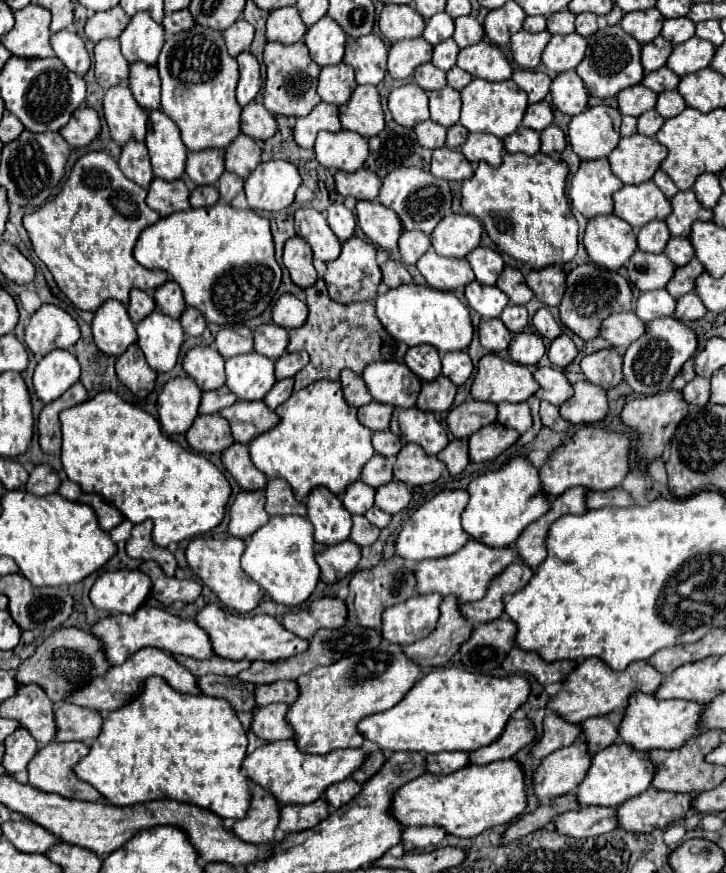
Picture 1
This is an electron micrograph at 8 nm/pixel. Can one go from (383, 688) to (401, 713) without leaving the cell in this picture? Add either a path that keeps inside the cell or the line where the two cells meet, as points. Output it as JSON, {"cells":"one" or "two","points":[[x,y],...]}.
{"cells":"two","points":[[364,739],[357,729],[359,721],[362,721],[369,715],[387,711],[387,709],[397,705],[411,690],[411,687],[422,677],[424,672]]}

